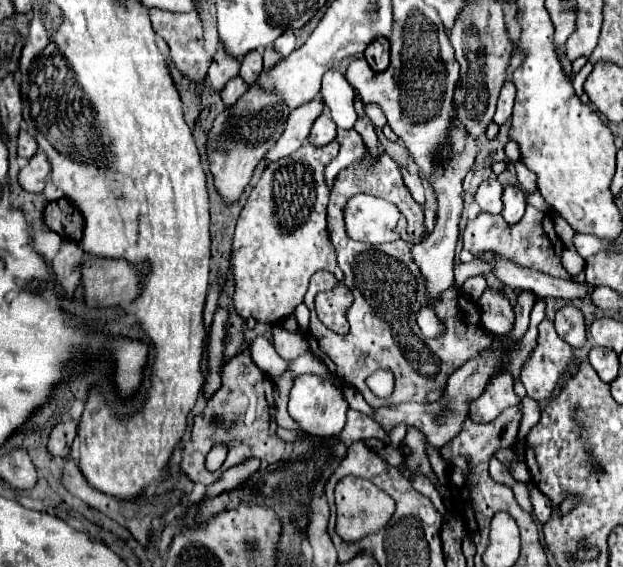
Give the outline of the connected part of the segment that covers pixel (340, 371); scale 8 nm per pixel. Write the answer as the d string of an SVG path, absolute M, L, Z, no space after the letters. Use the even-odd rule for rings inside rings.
M383 153L375 167L371 169L367 167L369 167L369 155L361 163L339 171L327 207L327 231L331 235L331 243L337 249L337 261L341 271L345 273L345 285L353 293L353 305L347 309L347 319L351 323L351 329L347 335L335 335L319 321L315 313L315 295L319 291L331 291L337 285L337 281L331 273L317 271L311 277L305 295L305 305L311 311L309 343L313 353L315 351L321 353L321 359L327 365L327 369L345 385L357 387L371 407L377 409L383 405L399 405L409 401L423 403L423 395L427 395L427 391L445 387L449 375L455 369L459 369L463 363L467 363L471 357L487 349L493 343L495 335L481 325L481 313L477 304L462 295L462 289L457 285L443 291L439 299L427 295L425 279L411 255L412 243L403 241L400 245L367 247L365 243L357 243L347 237L343 223L343 205L347 203L349 197L357 193L381 197L397 205L397 209L407 217L407 225L409 225L407 233L413 237L423 237L423 239L427 237L427 229L423 223L423 209L419 203L413 201L409 189L405 187L397 163L387 153ZM425 305L433 307L439 313L439 317L445 319L447 333L439 339L425 339L421 329L417 327L415 315ZM379 367L393 369L397 377L395 391L387 399L375 397L371 389L365 385L365 379Z

